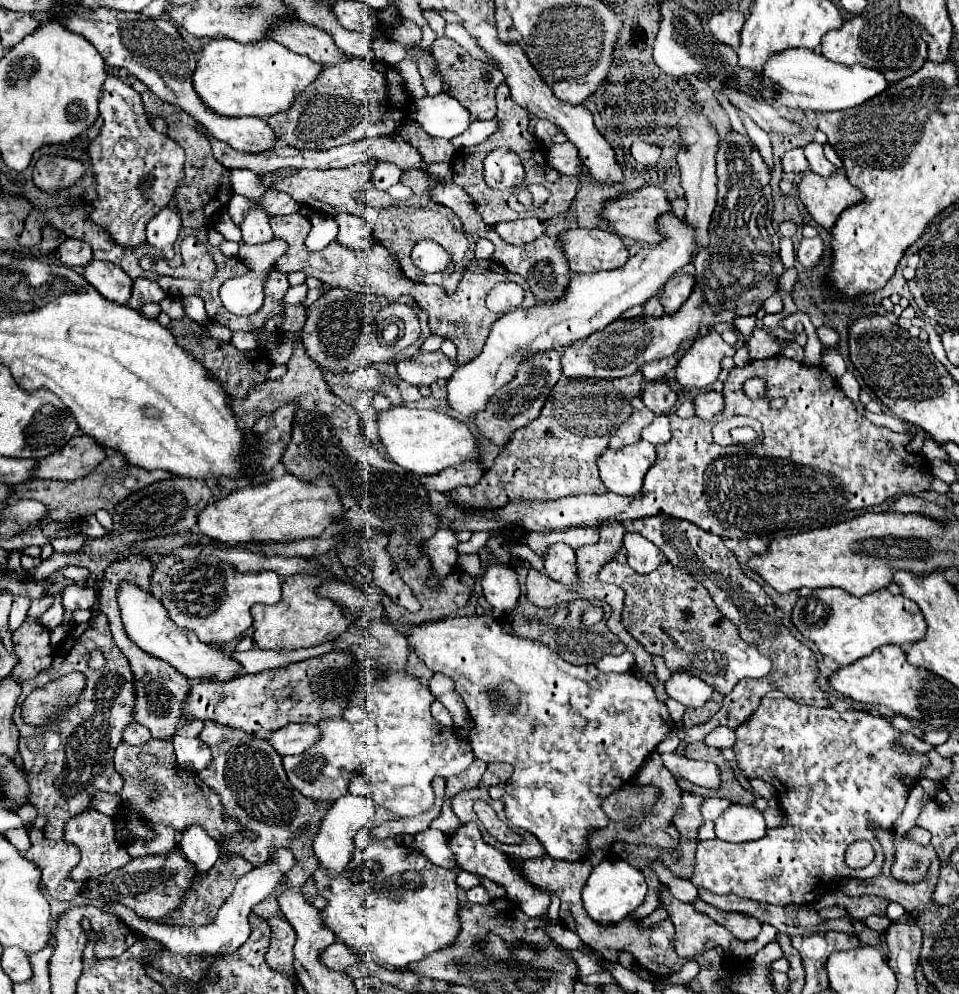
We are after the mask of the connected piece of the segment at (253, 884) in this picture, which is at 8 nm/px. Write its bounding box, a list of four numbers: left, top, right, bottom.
[106,849,294,957]

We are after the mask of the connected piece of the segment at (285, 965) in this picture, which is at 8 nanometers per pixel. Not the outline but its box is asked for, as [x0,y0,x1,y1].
[264,915,296,975]

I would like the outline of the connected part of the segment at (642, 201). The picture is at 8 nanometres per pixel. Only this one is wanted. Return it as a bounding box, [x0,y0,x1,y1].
[600,187,672,245]

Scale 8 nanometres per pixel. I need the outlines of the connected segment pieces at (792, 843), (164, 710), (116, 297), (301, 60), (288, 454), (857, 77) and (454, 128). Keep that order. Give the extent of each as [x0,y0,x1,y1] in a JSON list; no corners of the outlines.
[[690,691,928,905],[128,645,190,739],[82,261,132,305],[192,39,322,119],[228,304,476,625],[764,49,890,111],[410,93,470,139]]

